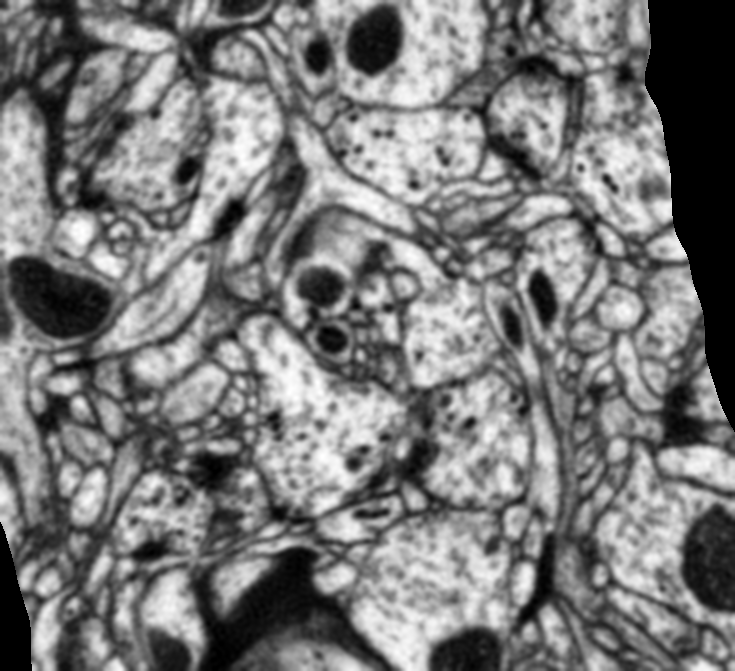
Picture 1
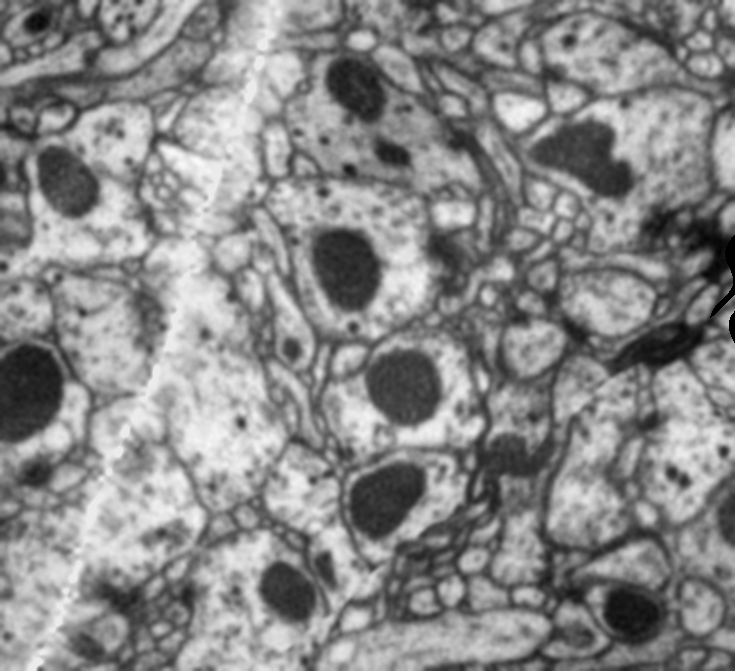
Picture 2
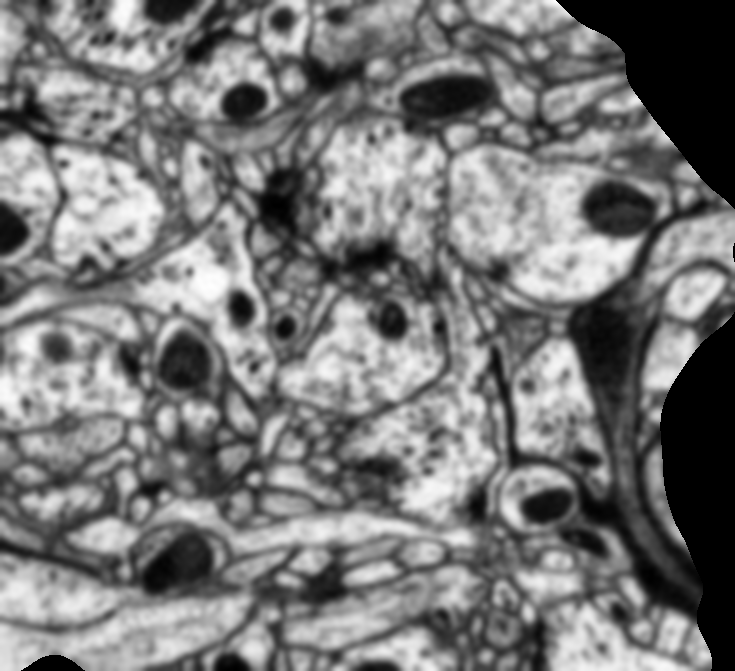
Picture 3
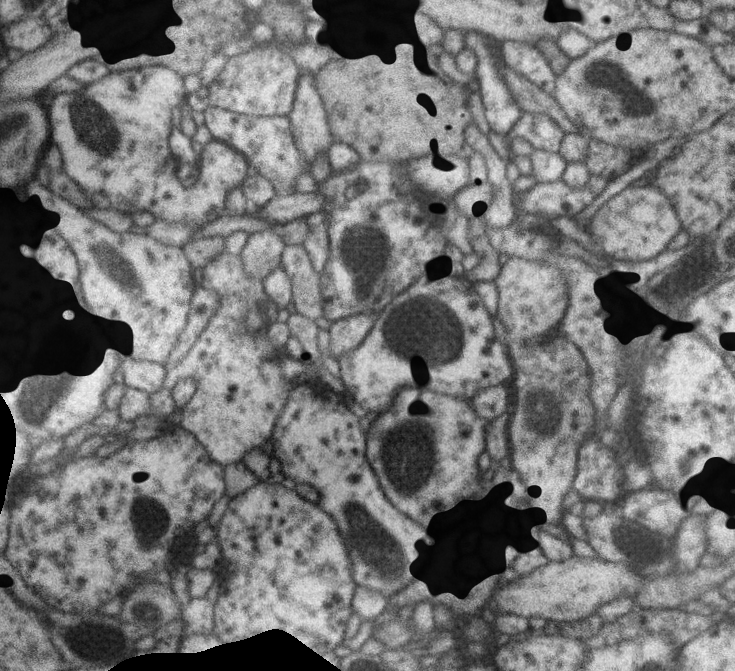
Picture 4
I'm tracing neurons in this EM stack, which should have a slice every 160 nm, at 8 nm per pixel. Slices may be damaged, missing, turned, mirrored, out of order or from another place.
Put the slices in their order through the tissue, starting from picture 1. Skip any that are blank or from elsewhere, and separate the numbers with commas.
1, 3, 2, 4

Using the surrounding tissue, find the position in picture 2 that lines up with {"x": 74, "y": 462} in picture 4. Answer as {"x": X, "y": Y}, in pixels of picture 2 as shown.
{"x": 32, "y": 502}

